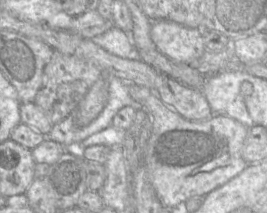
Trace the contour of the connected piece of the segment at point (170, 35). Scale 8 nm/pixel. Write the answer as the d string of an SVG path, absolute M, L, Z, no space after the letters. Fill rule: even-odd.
M171 20L152 21L150 36L156 48L173 61L191 64L206 50L203 31Z

